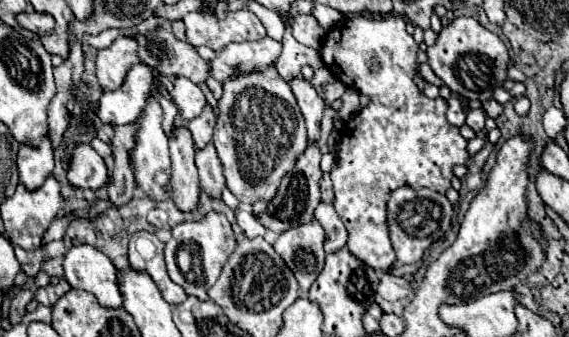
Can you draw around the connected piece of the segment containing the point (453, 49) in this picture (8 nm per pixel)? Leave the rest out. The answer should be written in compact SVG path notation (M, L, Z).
M457 17L447 27L443 27L435 45L427 49L427 57L431 69L443 79L447 87L471 101L491 99L493 89L501 87L507 79L509 53L505 43L473 17Z

